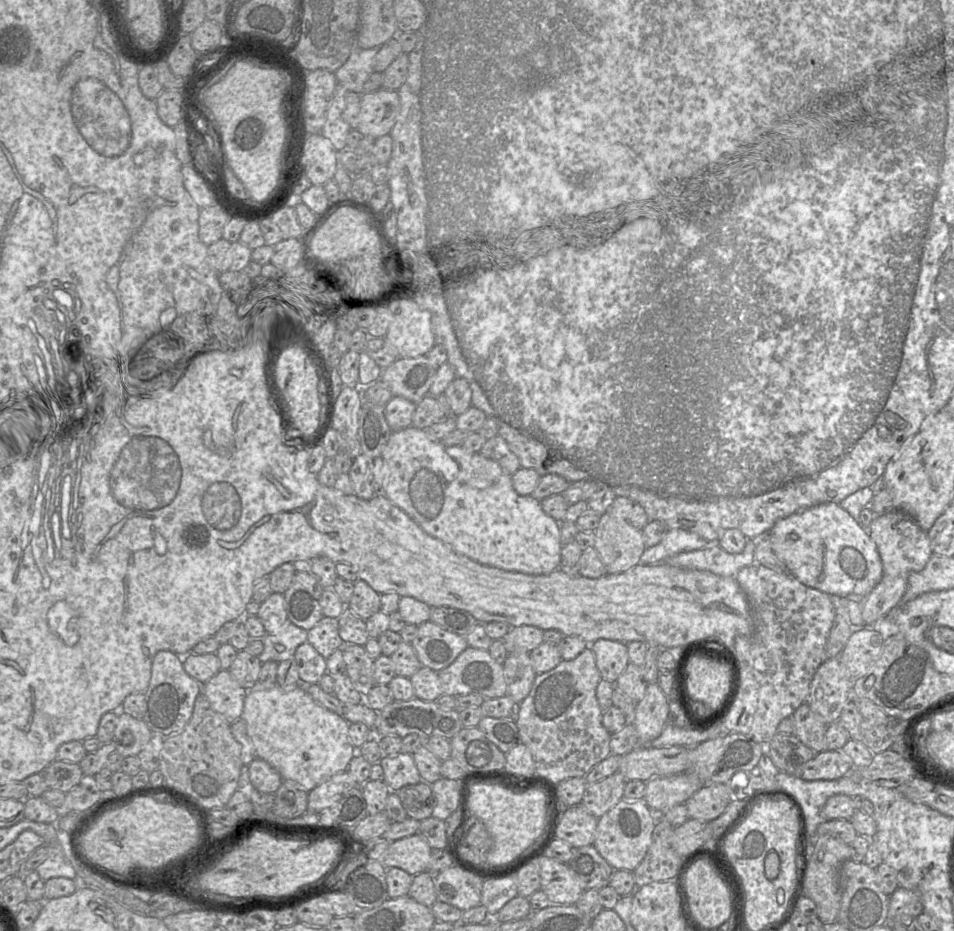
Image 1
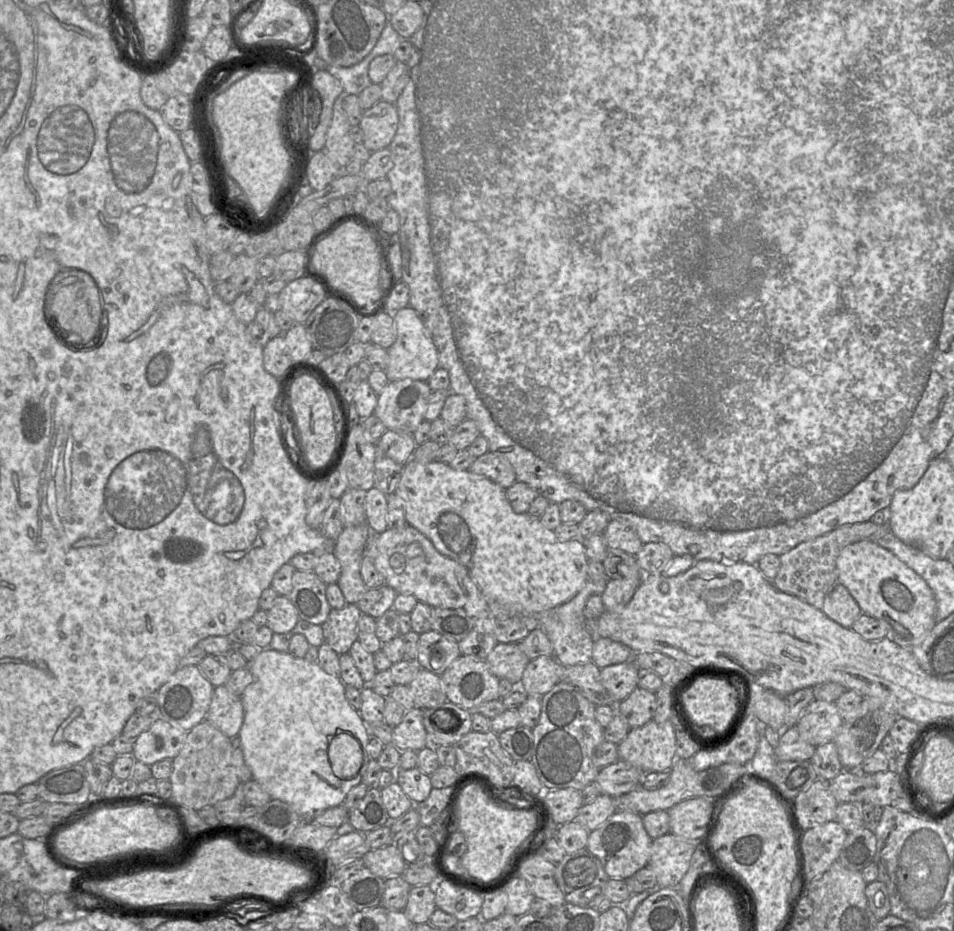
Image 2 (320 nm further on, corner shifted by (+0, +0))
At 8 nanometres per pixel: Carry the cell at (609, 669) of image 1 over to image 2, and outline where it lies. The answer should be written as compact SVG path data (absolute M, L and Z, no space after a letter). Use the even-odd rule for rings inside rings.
M632 660L601 669L601 683L608 690L613 705L622 702L638 687L638 670Z

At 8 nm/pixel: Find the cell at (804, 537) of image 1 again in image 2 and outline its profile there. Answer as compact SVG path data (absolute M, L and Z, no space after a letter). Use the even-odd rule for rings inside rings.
M865 539L846 546L837 559L838 583L843 584L858 603L862 613L885 620L889 624L889 636L897 644L911 648L919 643L936 624L936 600L925 580L908 567L891 551Z

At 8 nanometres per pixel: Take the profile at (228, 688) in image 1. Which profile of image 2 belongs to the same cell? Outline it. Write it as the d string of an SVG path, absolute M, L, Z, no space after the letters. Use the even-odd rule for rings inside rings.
M225 684L215 687L205 720L229 738L238 736L244 721L241 696L234 694Z

